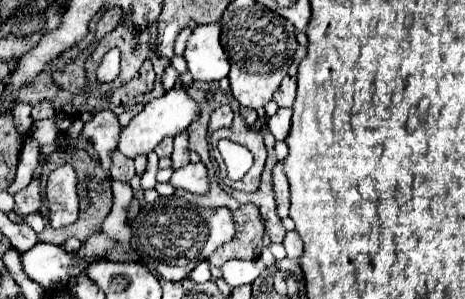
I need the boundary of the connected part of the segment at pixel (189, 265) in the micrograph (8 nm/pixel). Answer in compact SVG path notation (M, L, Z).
M159 197L155 203L143 203L139 215L131 221L131 247L139 253L141 261L159 277L167 281L181 281L185 279L197 263L205 261L217 247L231 241L235 237L235 223L233 213L225 207L199 207L195 203L189 203L183 197Z

